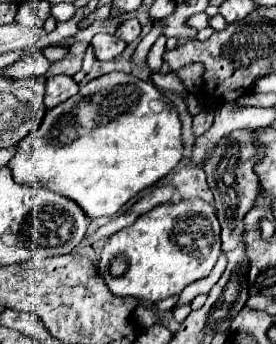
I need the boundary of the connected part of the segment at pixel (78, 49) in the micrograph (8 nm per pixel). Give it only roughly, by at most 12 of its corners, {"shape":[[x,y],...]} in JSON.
{"shape":[[76,42],[64,60],[50,64],[46,76],[82,70],[86,42]]}

